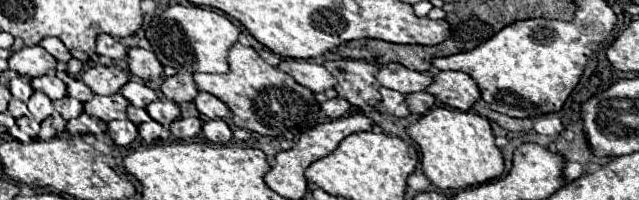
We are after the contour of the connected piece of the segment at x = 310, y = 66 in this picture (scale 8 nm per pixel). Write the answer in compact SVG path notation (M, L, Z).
M284 58L284 60L280 60L278 68L282 72L290 74L298 84L306 86L312 92L324 92L328 88L334 88L334 84L336 84L334 76L322 64L314 64L308 60Z

